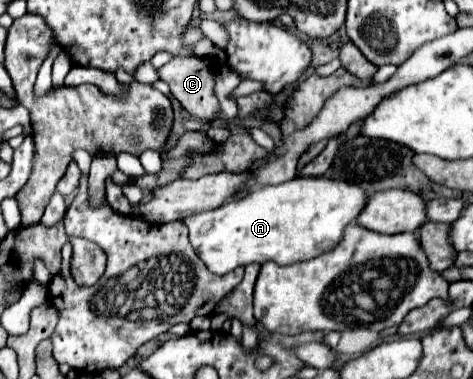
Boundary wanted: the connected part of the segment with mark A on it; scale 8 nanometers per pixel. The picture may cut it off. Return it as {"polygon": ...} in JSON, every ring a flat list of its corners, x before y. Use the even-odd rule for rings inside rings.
{"polygon":[[296,176,278,186,254,188,252,192,246,194,246,198,230,200,216,210,184,218,182,222,188,226,190,244,196,250,196,254,204,260,204,264,212,272,226,274,232,268,248,266,252,262,264,264,264,262,272,260,272,262,284,266,284,264,312,260,324,252,330,252,340,242,344,228,348,224,356,222,356,216,360,216,360,212,364,210,364,202,368,202,366,192,362,188,354,188,354,184,348,184,344,180,338,182,338,180,332,180,326,176,318,176,318,178]]}

